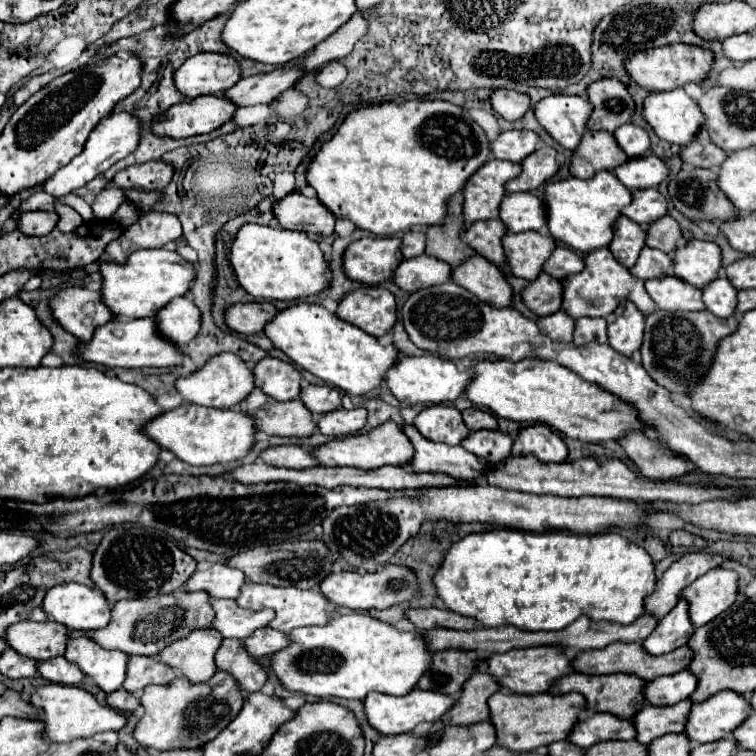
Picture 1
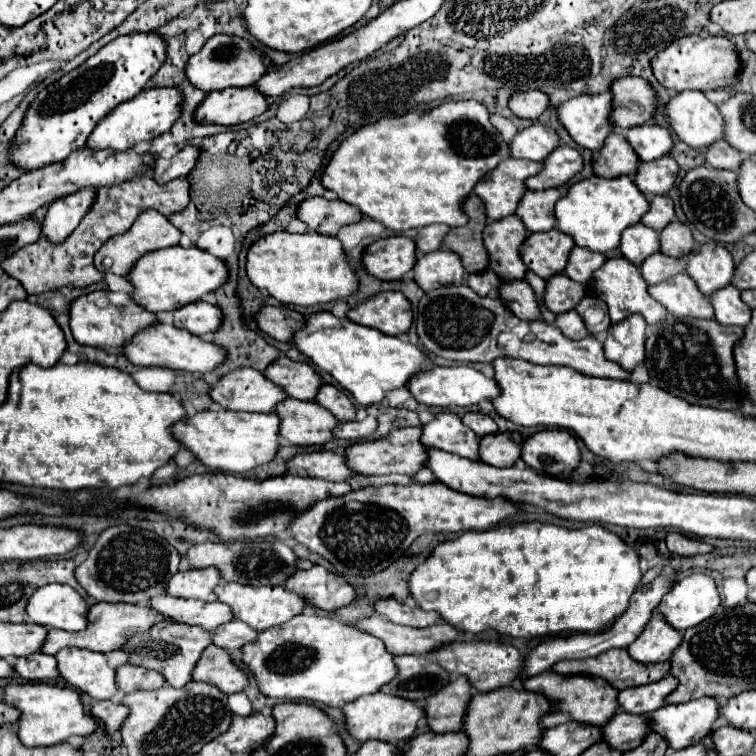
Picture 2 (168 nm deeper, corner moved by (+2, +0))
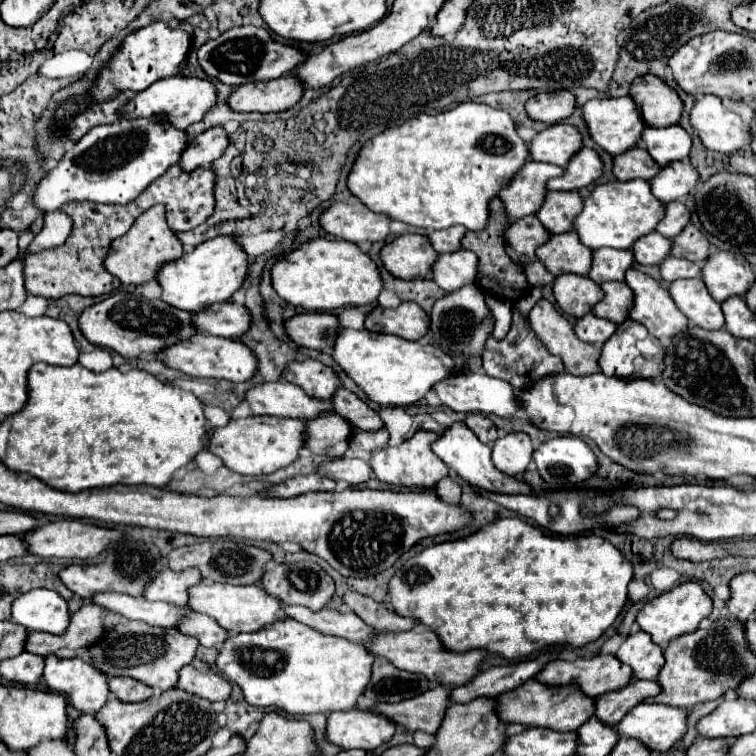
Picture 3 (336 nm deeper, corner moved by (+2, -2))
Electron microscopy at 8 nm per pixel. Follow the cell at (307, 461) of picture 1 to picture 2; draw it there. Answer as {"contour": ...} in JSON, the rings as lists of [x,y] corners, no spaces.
{"contour":[[[330,450],[296,454],[286,462],[286,472],[294,476],[314,476],[334,482],[342,482],[354,476],[354,472],[346,466],[344,456]]]}

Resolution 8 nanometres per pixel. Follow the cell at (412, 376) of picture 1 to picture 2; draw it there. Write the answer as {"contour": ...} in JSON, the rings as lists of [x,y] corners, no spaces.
{"contour":[[[434,366],[428,372],[420,370],[408,380],[406,388],[418,404],[438,406],[438,408],[472,406],[482,400],[490,400],[490,398],[498,396],[498,392],[500,392],[498,384],[492,378],[486,378],[482,372],[478,372],[470,366]]]}

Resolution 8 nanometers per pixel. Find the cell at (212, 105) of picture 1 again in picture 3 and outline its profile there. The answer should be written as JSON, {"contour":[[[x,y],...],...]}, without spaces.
{"contour":[[[292,74],[268,80],[236,86],[230,96],[230,106],[238,112],[282,112],[296,106],[306,86]]]}

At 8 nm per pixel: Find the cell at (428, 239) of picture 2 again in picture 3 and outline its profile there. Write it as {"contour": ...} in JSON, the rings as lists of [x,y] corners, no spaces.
{"contour":[[[450,226],[450,228],[444,228],[444,230],[434,230],[428,234],[434,250],[438,250],[438,254],[444,254],[444,252],[456,252],[462,248],[462,238],[468,230],[464,226]]]}

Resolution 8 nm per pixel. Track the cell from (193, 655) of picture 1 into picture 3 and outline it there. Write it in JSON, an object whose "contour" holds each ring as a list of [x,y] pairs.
{"contour":[[[122,620],[114,628],[106,630],[104,636],[88,650],[90,650],[92,666],[98,672],[106,674],[108,678],[128,676],[152,688],[160,688],[164,692],[176,686],[178,670],[184,664],[192,662],[196,648],[198,642],[194,642],[194,638],[184,636],[176,628],[156,628],[156,626],[146,626],[144,622]]]}

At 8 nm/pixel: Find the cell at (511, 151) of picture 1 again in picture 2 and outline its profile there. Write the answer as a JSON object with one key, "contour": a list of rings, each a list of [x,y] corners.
{"contour":[[[532,124],[524,130],[520,130],[510,142],[510,156],[512,158],[524,158],[524,160],[536,160],[546,158],[550,150],[554,150],[560,144],[558,134],[542,124]]]}

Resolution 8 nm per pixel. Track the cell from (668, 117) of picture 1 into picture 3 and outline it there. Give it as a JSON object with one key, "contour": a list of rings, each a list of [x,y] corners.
{"contour":[[[718,96],[696,100],[690,122],[700,132],[704,146],[720,154],[734,154],[752,142],[750,126],[736,112],[728,110]]]}

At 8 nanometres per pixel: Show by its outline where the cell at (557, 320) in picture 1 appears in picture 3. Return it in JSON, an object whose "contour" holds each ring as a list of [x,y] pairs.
{"contour":[[[586,314],[584,318],[576,320],[574,330],[578,338],[596,338],[596,340],[586,340],[590,344],[596,344],[596,342],[606,342],[616,332],[616,324],[610,320],[598,318],[594,314]]]}

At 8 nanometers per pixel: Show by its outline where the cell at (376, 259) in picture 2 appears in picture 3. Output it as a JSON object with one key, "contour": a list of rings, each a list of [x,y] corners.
{"contour":[[[404,234],[398,236],[396,240],[392,240],[390,244],[386,244],[382,248],[382,262],[386,266],[386,270],[402,280],[412,280],[412,278],[428,278],[432,264],[436,262],[438,252],[430,246],[430,240],[426,236],[420,234]]]}

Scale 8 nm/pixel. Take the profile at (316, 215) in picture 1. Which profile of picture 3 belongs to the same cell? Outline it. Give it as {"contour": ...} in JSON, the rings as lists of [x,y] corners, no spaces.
{"contour":[[[336,202],[322,214],[320,226],[348,242],[382,242],[390,234],[390,216],[376,214],[362,202]]]}

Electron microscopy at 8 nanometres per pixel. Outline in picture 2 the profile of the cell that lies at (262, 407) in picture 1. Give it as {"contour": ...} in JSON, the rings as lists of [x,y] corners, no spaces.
{"contour":[[[286,398],[276,406],[276,414],[280,418],[280,436],[284,436],[290,444],[298,446],[322,446],[332,436],[330,430],[338,420],[330,416],[316,402],[300,402],[294,398]]]}

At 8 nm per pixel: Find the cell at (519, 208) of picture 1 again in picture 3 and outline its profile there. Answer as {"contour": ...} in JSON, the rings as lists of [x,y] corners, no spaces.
{"contour":[[[550,192],[536,216],[550,234],[564,234],[574,230],[574,220],[584,206],[582,202],[584,198],[580,192]]]}

